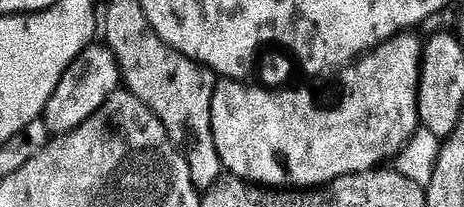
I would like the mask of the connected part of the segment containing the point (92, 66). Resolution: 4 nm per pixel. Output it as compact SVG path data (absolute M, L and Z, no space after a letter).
M93 44L84 49L65 72L56 86L42 115L47 130L52 136L70 133L82 125L121 87L119 64L110 48L104 44Z

